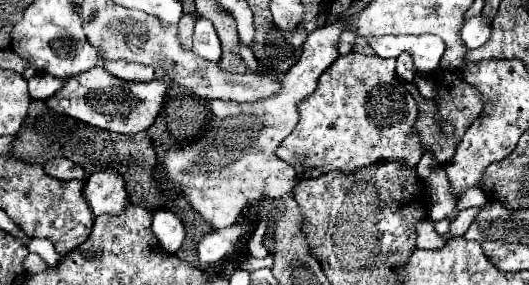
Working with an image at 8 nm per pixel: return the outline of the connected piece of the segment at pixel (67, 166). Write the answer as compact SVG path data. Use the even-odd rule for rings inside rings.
M52 158L48 162L42 164L44 172L50 174L52 178L56 180L62 180L62 182L68 182L68 180L84 180L86 174L80 166L74 166L74 162L66 160L66 158Z

